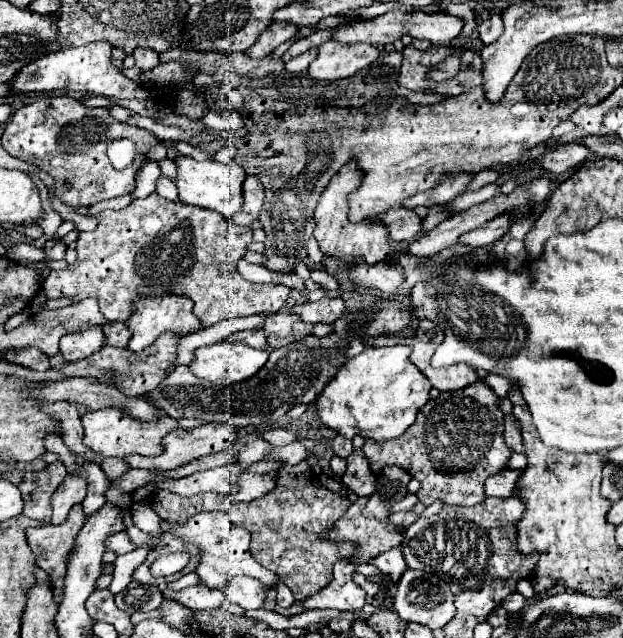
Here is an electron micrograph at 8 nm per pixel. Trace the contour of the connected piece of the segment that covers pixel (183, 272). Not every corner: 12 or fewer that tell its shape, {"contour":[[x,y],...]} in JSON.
{"contour":[[158,193],[96,215],[48,299],[182,295],[204,327],[276,313],[252,229]]}

